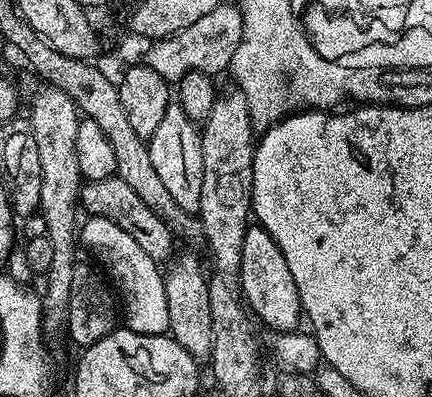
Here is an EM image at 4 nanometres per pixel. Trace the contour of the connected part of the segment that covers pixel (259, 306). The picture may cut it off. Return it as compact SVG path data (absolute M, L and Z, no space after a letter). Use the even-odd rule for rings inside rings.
M248 226L241 245L239 284L243 290L246 306L253 312L258 322L260 319L261 322L276 327L274 330L279 333L291 333L298 328L295 326L298 325L299 319L301 323L303 306L299 300L297 285L293 281L293 273L289 273L289 265L285 265L285 257L277 241L269 237L264 227Z

